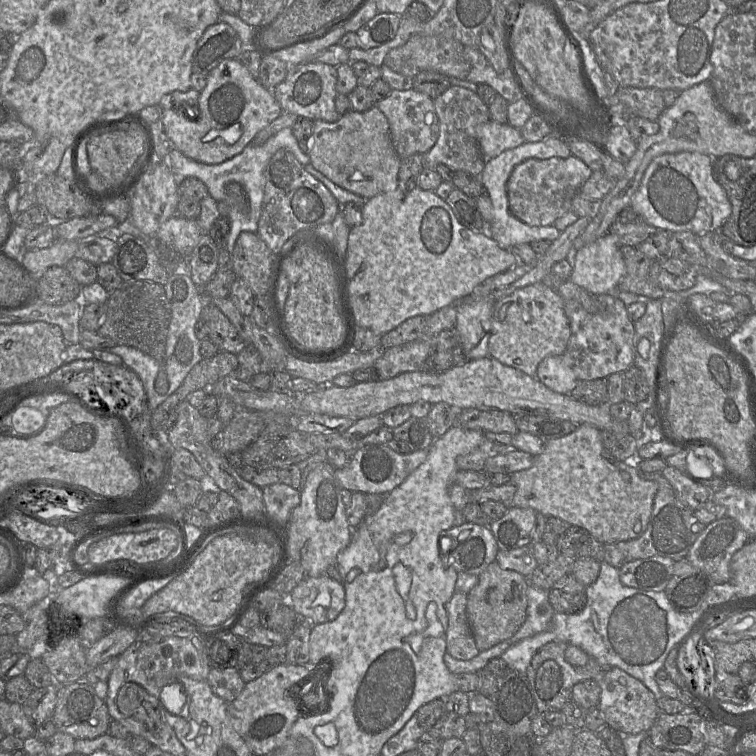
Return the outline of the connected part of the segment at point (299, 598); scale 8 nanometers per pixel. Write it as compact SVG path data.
M323 574L306 577L289 594L287 601L297 615L311 624L335 620L345 607L345 588Z

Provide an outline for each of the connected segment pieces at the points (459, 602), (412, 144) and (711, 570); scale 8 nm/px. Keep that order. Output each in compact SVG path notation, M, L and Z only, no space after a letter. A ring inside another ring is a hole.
M454 592L446 603L448 628L446 652L457 660L470 660L479 654L467 619L467 594Z
M413 88L410 90L391 90L383 100L376 102L389 123L390 138L400 159L430 151L439 137L439 120L434 108L434 100Z
M729 516L706 526L692 544L686 558L706 574L712 585L730 581L730 560L749 537L740 524Z

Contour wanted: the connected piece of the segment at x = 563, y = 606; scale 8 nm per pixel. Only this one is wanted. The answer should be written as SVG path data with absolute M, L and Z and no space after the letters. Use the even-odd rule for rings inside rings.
M569 573L550 588L548 599L557 613L579 613L586 605L586 587Z

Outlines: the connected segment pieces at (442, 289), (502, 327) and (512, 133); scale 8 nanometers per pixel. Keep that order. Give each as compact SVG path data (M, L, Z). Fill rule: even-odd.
M416 187L407 193L400 189L381 193L366 201L362 206L362 222L350 229L343 268L357 327L385 334L409 318L430 316L458 303L486 279L518 264L516 256L502 249L486 231L475 232L462 225L447 202L434 191Z
M544 282L525 286L497 300L491 316L489 356L536 378L538 365L543 359L567 351L571 330L564 305L565 300Z
M492 120L476 127L476 137L480 149L487 160L525 143L519 129L509 124L500 124Z

